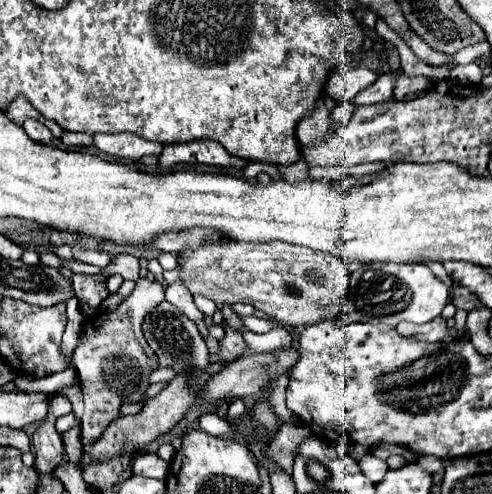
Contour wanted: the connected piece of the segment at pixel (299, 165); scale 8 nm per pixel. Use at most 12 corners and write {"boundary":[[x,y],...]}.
{"boundary":[[303,159],[289,166],[278,166],[281,178],[290,183],[309,176]]}

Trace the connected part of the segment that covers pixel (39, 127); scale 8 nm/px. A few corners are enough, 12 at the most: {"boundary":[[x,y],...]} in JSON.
{"boundary":[[41,122],[23,124],[33,142],[49,144],[51,134]]}

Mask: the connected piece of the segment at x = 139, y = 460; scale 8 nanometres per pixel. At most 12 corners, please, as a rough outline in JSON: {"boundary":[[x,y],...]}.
{"boundary":[[157,454],[135,458],[131,474],[165,478],[169,464]]}

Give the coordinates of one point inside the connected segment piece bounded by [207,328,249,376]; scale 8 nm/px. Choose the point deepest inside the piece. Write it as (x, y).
(232, 346)

